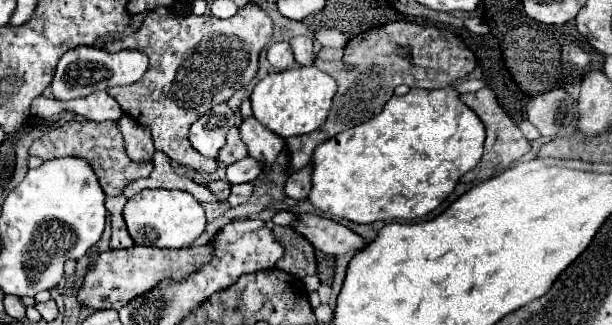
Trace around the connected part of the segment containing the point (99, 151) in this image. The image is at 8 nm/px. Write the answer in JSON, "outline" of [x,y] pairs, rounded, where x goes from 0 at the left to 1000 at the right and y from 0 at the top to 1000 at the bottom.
{"outline":[[[114,372],[95,397],[78,403],[72,422],[52,440],[46,458],[46,483],[65,483],[72,495],[98,489],[98,483],[131,483],[144,495],[163,557],[163,575],[173,600],[196,600],[199,582],[229,545],[242,545],[248,532],[248,495],[216,495],[203,452],[203,422],[196,409],[193,372]]]}

